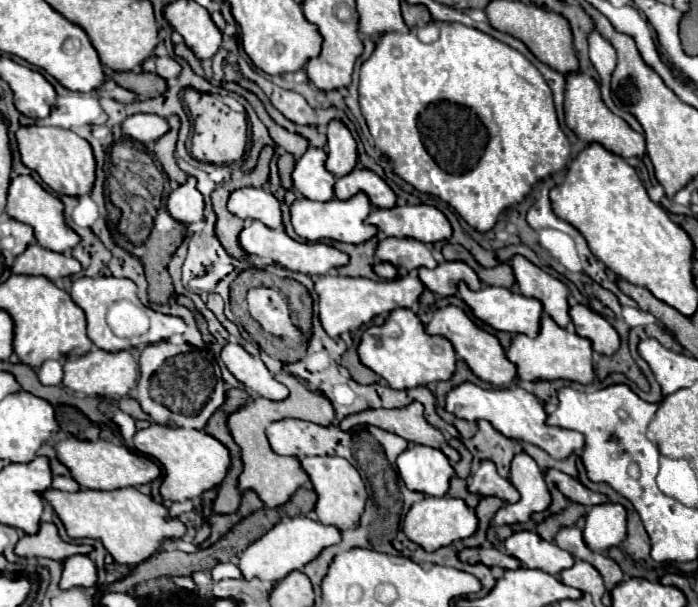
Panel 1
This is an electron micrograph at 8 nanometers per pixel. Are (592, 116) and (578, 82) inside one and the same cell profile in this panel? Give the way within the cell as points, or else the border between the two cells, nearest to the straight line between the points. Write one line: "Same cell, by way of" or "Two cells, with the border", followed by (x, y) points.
Same cell, by way of (571, 90)

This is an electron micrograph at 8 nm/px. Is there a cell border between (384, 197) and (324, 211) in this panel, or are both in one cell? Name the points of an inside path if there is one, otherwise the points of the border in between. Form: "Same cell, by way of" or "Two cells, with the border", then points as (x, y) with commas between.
Two cells, with the border (335, 197), (338, 198), (338, 200), (346, 201), (352, 198), (352, 196), (355, 196), (356, 194), (363, 192), (370, 199), (370, 204), (373, 207)

